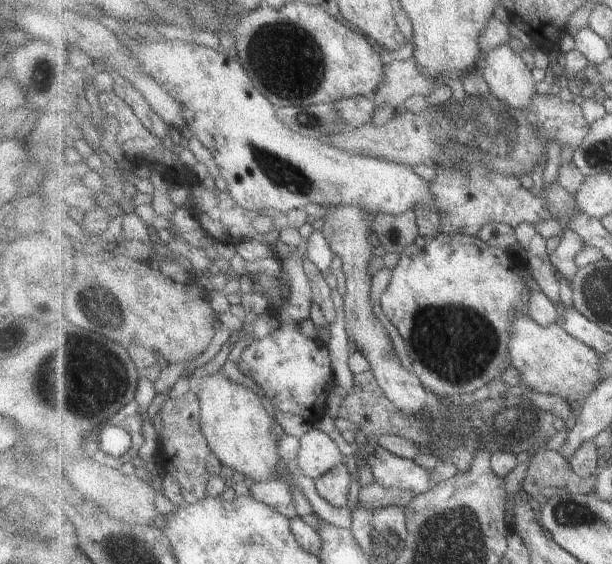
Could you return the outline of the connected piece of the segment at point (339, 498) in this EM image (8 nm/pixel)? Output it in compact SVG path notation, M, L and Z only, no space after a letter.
M345 456L342 464L315 480L318 495L333 506L346 507L349 501L349 487L351 487L351 471L347 465L349 458L351 457Z

